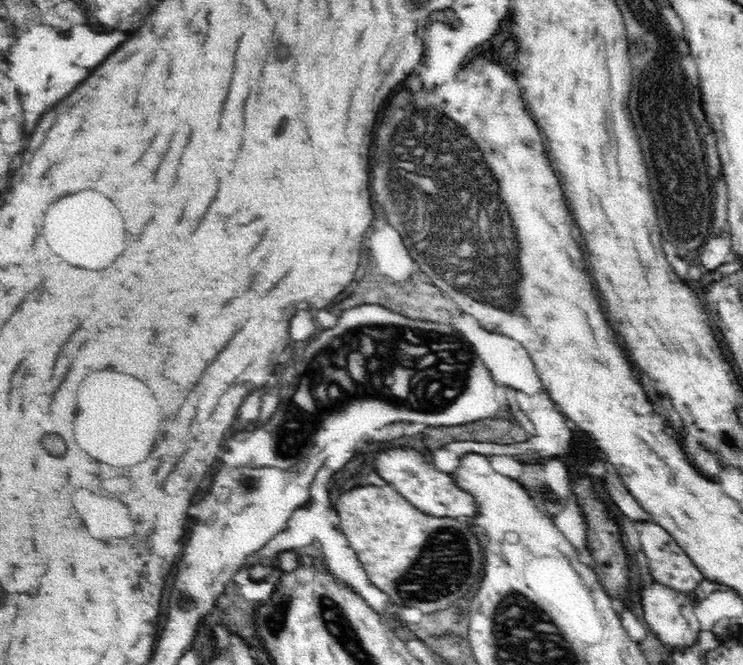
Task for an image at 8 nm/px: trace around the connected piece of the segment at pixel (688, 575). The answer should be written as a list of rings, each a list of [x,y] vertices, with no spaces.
[[[635,521],[635,528],[639,532],[641,550],[643,550],[648,560],[649,573],[653,580],[672,590],[692,594],[696,586],[705,580],[703,574],[697,569],[697,566],[691,562],[689,556],[671,538],[671,535],[659,524],[650,521]]]

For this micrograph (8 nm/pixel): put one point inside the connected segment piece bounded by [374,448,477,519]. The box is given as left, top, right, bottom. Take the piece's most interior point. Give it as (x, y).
(433, 491)

